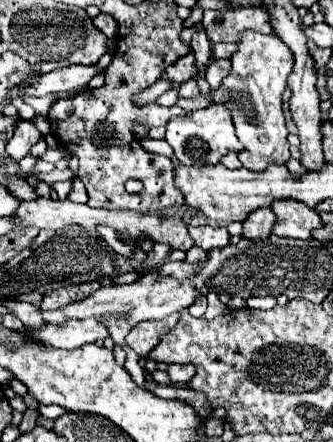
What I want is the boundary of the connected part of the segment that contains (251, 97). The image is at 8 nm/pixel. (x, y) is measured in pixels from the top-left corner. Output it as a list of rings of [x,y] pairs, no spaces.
[[[242,30],[238,36],[238,50],[230,58],[232,72],[212,94],[212,100],[216,104],[224,104],[232,112],[236,136],[244,144],[244,150],[238,154],[242,166],[252,172],[262,172],[270,164],[286,164],[290,158],[290,146],[286,140],[288,128],[284,124],[280,98],[286,88],[286,78],[292,70],[294,58],[290,48],[274,34]]]

